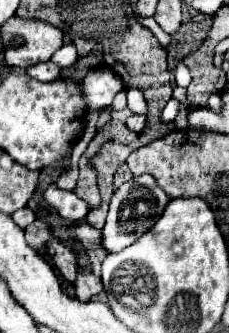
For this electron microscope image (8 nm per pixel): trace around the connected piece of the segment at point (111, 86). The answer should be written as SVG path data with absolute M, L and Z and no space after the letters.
M102 65L86 73L86 77L80 81L80 89L88 113L92 113L110 107L114 95L122 91L124 85L122 79L116 75L116 71Z

